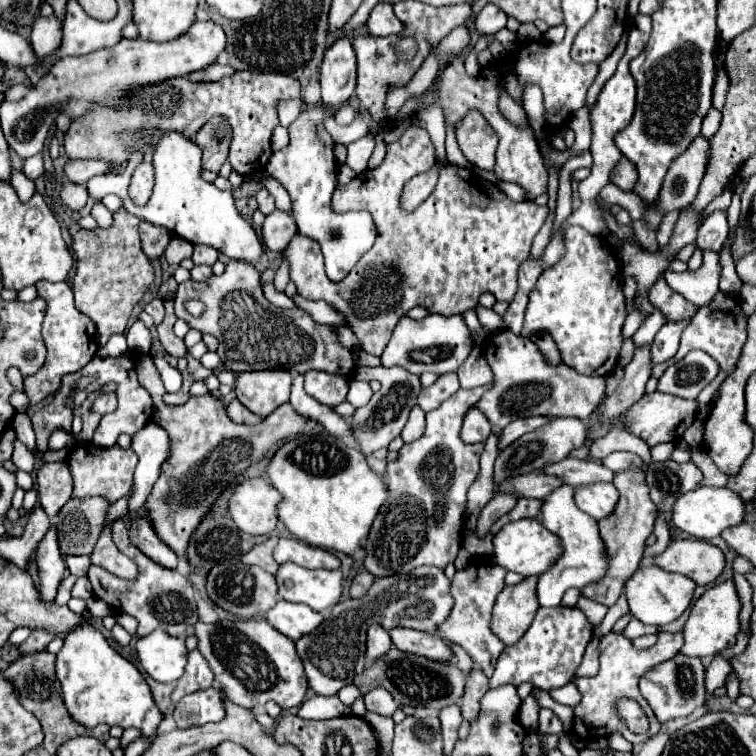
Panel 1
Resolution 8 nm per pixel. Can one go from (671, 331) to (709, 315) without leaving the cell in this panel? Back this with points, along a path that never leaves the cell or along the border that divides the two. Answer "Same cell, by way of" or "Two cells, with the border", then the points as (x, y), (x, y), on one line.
Two cells, with the border (653, 365), (665, 362), (676, 355), (682, 332), (687, 328), (687, 325), (690, 325), (693, 317)

